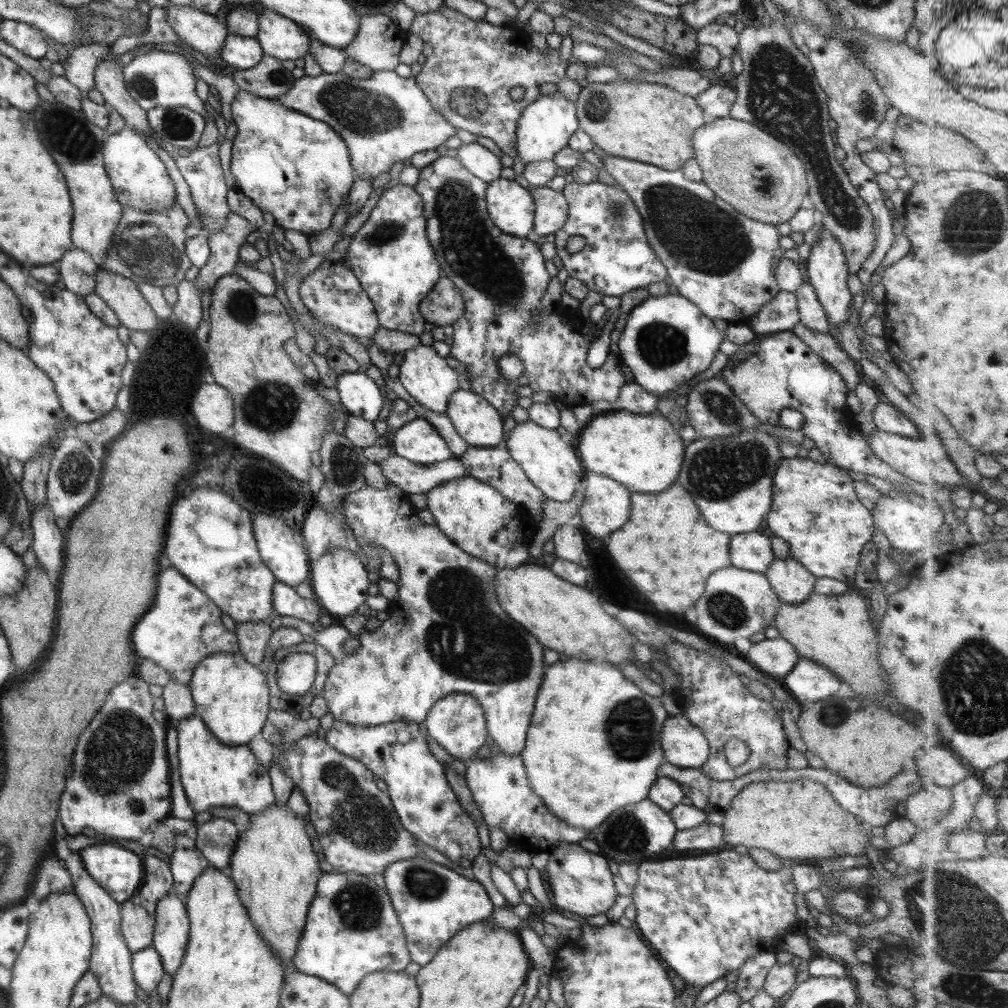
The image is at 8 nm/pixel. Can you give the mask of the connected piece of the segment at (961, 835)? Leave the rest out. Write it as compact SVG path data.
M959 830L951 835L948 849L955 852L959 859L979 860L989 854L986 845L987 835L984 830Z

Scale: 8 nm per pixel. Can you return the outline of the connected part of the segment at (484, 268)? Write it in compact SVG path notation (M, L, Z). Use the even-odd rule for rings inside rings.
M451 152L446 154L439 154L439 157L432 161L430 164L426 165L425 168L419 170L418 175L419 180L417 180L417 184L412 188L416 190L416 193L419 194L423 203L423 216L425 217L426 222L426 235L433 249L435 258L437 258L437 262L439 262L439 266L441 266L442 276L446 276L458 289L460 295L462 296L464 302L464 314L452 324L452 342L450 346L450 354L449 356L455 358L461 362L461 364L465 365L465 368L469 375L469 382L471 383L472 392L485 399L501 416L505 416L507 414L511 414L511 410L513 405L516 404L516 398L519 397L514 391L515 386L517 386L516 382L510 382L509 380L503 378L498 373L497 360L500 356L504 354L511 356L517 356L519 360L521 360L523 364L523 372L522 375L528 380L528 386L531 388L532 392L549 392L549 394L553 394L555 400L561 402L563 405L568 406L571 404L593 404L593 402L597 402L597 400L605 400L605 402L609 402L615 405L616 400L618 399L618 394L620 388L626 383L625 376L621 373L621 357L618 353L608 353L608 356L605 360L605 365L599 368L589 368L589 365L586 363L586 352L588 349L588 343L585 342L585 338L581 333L581 329L584 326L588 326L586 322L578 323L573 318L573 313L570 311L565 311L563 309L558 308L560 311L558 313L558 317L555 317L555 314L541 314L541 316L537 316L537 320L533 320L533 313L535 313L536 308L540 308L541 297L546 293L548 282L549 282L549 274L545 271L545 264L542 252L540 248L535 243L535 239L533 237L528 238L519 238L513 237L506 234L503 234L499 228L497 228L491 220L489 220L488 212L486 209L485 202L485 189L487 187L487 183L481 182L475 176L472 176L463 165L460 163L460 160Z

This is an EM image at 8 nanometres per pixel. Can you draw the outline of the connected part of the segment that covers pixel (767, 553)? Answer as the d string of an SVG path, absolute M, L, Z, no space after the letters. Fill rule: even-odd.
M757 532L730 536L729 561L731 567L764 575L767 565L771 564L773 558L767 536Z

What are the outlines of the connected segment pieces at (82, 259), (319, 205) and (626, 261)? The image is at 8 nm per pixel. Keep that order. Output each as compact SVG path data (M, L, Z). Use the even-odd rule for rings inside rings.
M69 248L59 260L58 274L63 288L80 297L94 292L94 274L97 272L96 262L82 250Z
M241 89L235 91L229 110L236 128L229 163L235 189L247 196L260 211L269 212L281 229L296 230L308 236L329 228L336 208L344 204L341 196L348 193L355 178L343 139L328 124Z
M570 180L565 184L562 193L568 209L563 226L554 232L554 249L569 277L580 280L591 292L618 297L629 290L645 288L651 282L661 282L667 278L666 268L647 242L640 214L621 187L599 180L589 184L577 184ZM569 236L583 236L585 244L582 249L572 254L567 253L565 242Z

